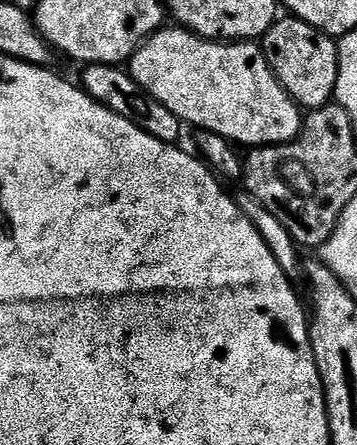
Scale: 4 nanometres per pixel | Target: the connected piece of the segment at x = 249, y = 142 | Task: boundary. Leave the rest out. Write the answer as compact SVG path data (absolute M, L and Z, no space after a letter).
M164 27L158 33L148 37L146 41L140 45L138 51L131 56L129 62L129 72L131 78L137 82L149 95L153 95L153 99L157 99L157 103L165 103L165 107L169 107L169 111L173 111L173 115L177 115L180 122L196 125L196 130L207 130L215 132L219 136L223 136L225 140L234 143L236 146L247 145L246 147L258 147L261 145L284 145L295 140L300 133L303 132L303 122L305 120L304 110L297 104L294 99L287 94L285 87L281 87L281 83L277 79L277 75L273 75L273 71L269 67L267 57L264 55L262 48L258 44L249 41L236 41L228 43L226 41L217 41L205 37L199 37L196 33L192 33L189 29L182 27Z

